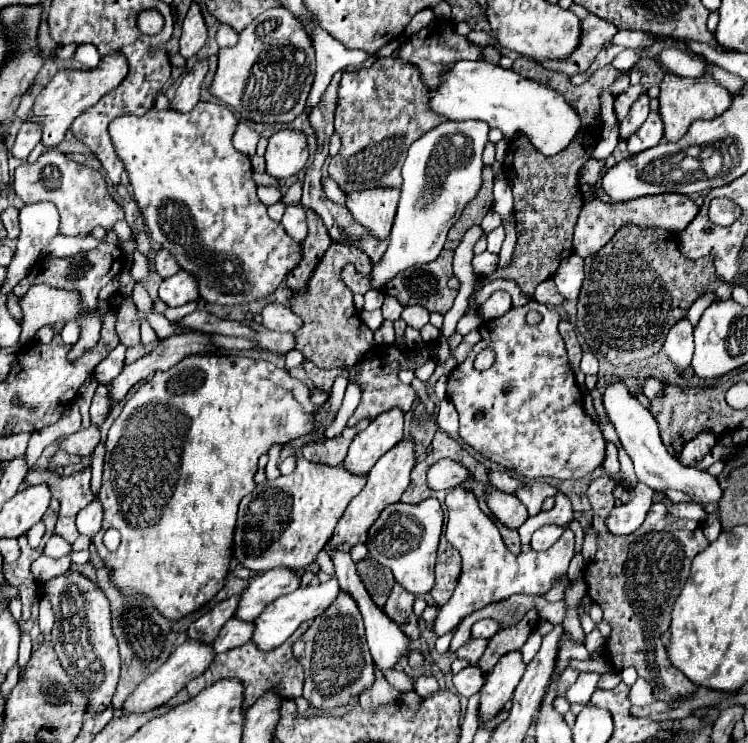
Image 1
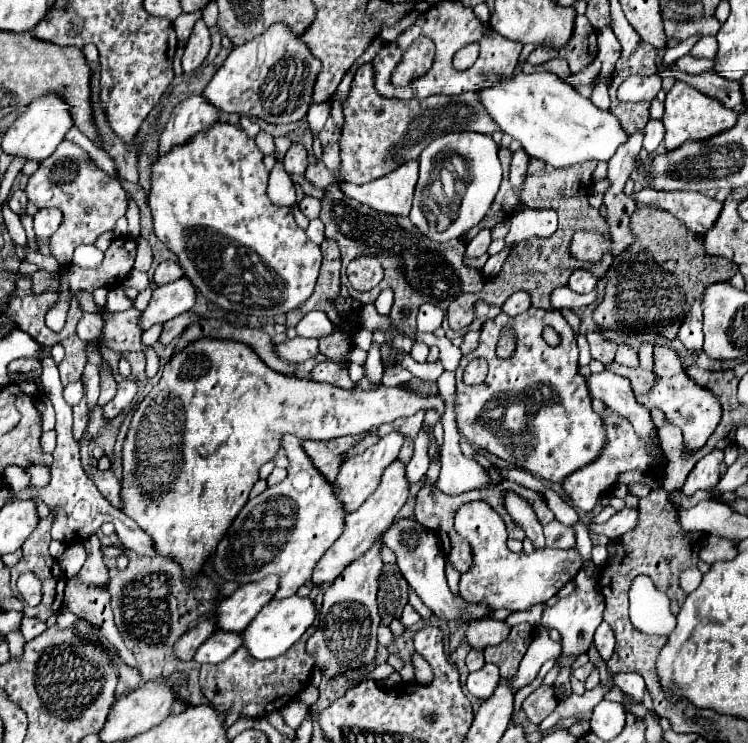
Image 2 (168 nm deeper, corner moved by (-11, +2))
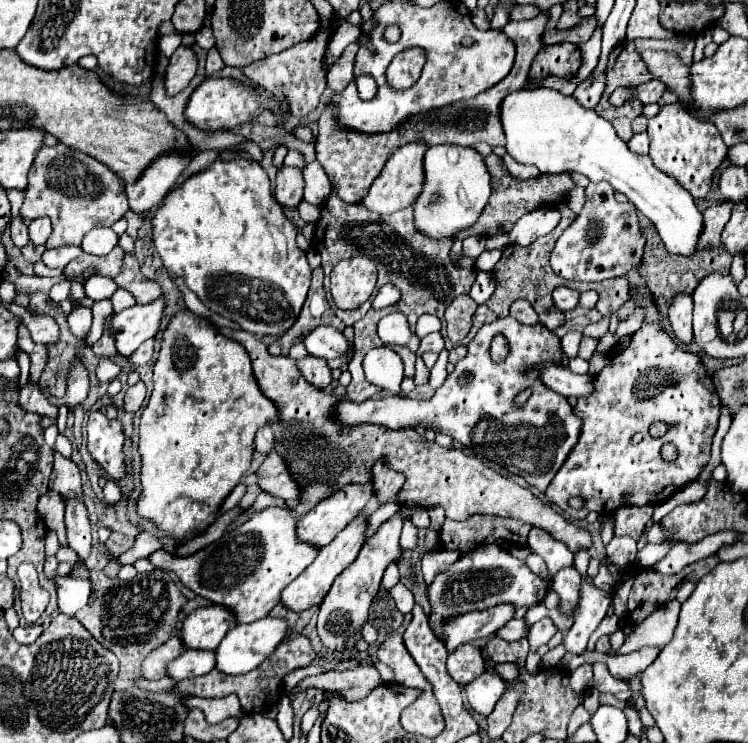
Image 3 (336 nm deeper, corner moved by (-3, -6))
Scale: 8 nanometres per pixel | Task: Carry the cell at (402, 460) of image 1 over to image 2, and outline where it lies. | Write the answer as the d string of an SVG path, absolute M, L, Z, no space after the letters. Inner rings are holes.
M393 462L387 466L387 470L381 476L381 482L377 486L377 490L361 504L359 510L355 510L353 514L349 514L345 518L345 528L343 534L335 540L335 544L321 556L319 564L313 568L311 574L311 582L313 584L331 584L347 566L349 562L353 562L355 558L363 556L367 552L367 546L371 546L371 542L375 542L375 538L379 538L379 532L387 530L393 522L397 512L403 508L405 500L409 496L409 488L407 488L407 478L405 478L405 466L401 462Z

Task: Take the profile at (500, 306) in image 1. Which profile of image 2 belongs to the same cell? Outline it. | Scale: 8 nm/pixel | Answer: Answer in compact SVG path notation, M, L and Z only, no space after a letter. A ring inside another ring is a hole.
M515 292L505 304L503 304L503 312L509 316L517 316L525 310L531 308L531 296L527 292Z

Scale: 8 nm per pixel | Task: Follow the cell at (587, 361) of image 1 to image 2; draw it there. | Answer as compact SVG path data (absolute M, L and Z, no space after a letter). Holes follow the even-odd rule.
M601 330L587 332L587 340L589 340L589 346L591 346L591 356L595 360L601 360L603 364L609 364L615 358L617 344L611 342L611 340L605 340Z

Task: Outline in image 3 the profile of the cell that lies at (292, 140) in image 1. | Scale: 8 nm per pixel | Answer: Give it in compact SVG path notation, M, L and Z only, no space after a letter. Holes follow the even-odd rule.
M283 166L275 180L275 198L281 206L297 206L303 200L303 176L295 166Z

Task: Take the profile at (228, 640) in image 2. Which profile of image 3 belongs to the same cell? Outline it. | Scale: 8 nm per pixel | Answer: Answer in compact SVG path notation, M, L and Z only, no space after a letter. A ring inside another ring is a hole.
M185 650L179 658L175 658L167 674L173 680L185 680L185 678L195 678L209 674L215 668L215 652L213 650Z

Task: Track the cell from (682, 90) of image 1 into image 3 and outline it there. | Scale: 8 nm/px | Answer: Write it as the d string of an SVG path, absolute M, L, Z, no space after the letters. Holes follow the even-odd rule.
M673 102L661 106L661 110L653 118L649 118L647 134L651 140L649 156L653 164L659 170L665 170L665 174L671 174L679 184L683 184L693 198L705 198L711 188L709 184L715 170L727 158L727 146L723 144L723 138L715 124L687 114L683 102Z

